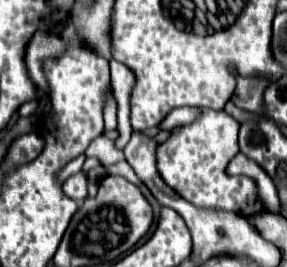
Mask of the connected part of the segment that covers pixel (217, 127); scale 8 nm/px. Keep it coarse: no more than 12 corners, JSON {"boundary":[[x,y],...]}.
{"boundary":[[201,107],[159,145],[163,181],[203,209],[265,211],[251,177],[225,173],[239,123]]}

